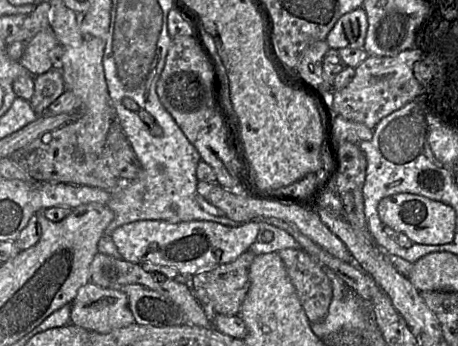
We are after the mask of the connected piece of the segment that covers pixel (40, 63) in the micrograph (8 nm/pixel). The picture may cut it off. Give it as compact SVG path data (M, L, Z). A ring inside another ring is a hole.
M48 27L26 43L20 64L32 75L40 75L53 69L50 51L59 45L53 30Z

